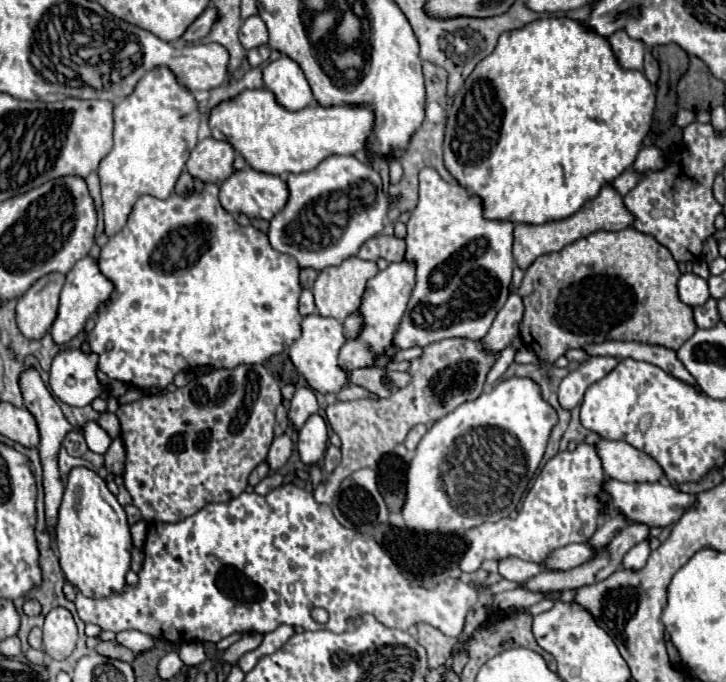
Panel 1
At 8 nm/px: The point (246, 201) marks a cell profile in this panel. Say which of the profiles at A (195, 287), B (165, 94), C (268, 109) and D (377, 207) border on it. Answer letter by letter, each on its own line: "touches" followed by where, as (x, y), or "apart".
A: touches (222, 204)
B: apart
C: touches (266, 172)
D: touches (287, 199)

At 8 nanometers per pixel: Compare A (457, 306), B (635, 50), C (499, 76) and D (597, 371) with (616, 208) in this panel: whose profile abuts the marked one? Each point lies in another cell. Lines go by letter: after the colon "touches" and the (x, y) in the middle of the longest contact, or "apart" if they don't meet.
A: touches (512, 246)
B: apart
C: touches (569, 215)
D: apart

